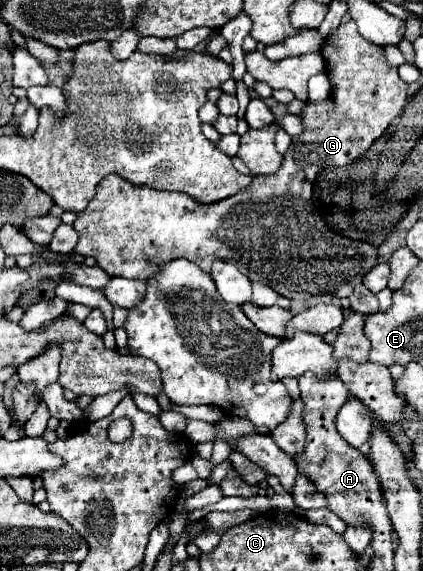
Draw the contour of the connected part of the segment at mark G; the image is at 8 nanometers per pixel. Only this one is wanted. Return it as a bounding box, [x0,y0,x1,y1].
[73,22,407,300]

